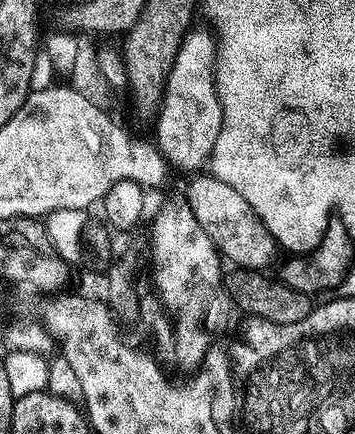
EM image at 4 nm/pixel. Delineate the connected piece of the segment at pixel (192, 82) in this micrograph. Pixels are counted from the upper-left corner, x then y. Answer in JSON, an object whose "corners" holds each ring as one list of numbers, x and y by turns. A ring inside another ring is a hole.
{"corners":[[190,30,181,42,179,53,165,86,161,110,155,119,157,139,155,146,165,158,166,164,177,171,200,172,201,166,213,157,215,141,219,141,219,129,223,113,219,105,217,89,213,82,213,68,217,66,217,40,208,30]]}

